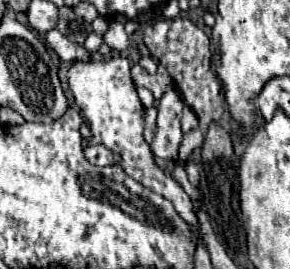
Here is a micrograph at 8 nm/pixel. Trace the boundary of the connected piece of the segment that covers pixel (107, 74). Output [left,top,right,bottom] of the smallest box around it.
[67,57,197,225]

